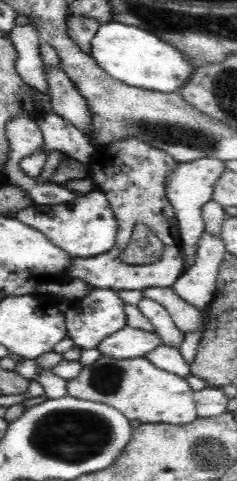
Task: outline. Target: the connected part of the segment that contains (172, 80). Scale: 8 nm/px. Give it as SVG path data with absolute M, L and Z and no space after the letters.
M111 20L99 26L92 45L92 58L110 77L131 87L160 91L161 93L179 93L197 70L188 63L188 59L154 33L140 27Z

